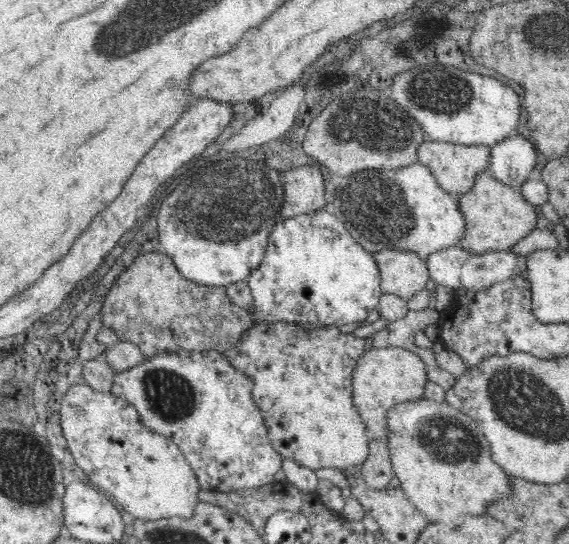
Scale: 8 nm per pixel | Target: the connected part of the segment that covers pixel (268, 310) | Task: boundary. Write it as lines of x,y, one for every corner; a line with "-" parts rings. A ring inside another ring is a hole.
325,209
279,220
268,237
259,269
246,281
253,295
253,306
247,313
257,323
310,322
341,326
365,321
369,312
377,309
379,298
383,294
380,289
380,271
372,253
365,251
346,230
344,223

